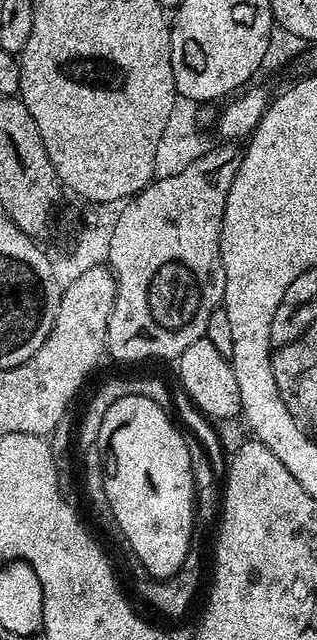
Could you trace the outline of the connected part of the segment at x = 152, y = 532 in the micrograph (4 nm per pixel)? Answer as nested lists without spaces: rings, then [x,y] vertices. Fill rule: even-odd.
[[[121,396],[109,407],[109,412],[105,412],[97,443],[98,449],[103,449],[101,465],[107,510],[115,517],[124,540],[131,545],[132,552],[151,573],[148,575],[152,579],[173,576],[173,572],[181,568],[185,556],[193,550],[191,525],[195,522],[195,474],[191,471],[191,450],[187,447],[184,431],[167,413],[164,407],[145,396]]]

